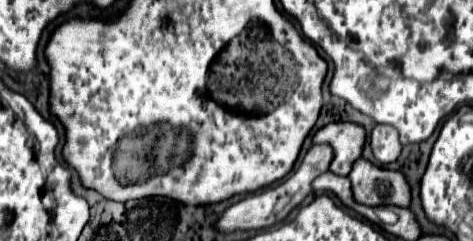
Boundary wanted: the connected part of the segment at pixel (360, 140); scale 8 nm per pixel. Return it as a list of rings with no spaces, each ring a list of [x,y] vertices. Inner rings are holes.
[[[334,122],[316,132],[314,144],[330,144],[334,148],[334,160],[330,172],[348,176],[352,164],[362,156],[366,142],[366,130],[354,122]]]

